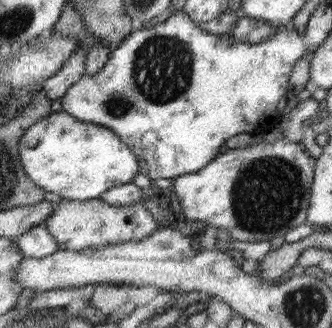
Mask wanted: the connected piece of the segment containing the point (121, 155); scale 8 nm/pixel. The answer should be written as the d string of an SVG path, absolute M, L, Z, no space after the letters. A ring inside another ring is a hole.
M53 111L27 129L19 145L19 158L25 168L25 175L29 176L45 192L57 194L65 200L76 201L95 200L109 191L111 187L133 182L139 173L140 164L134 151L131 151L131 148L123 143L114 131L95 123L79 121L65 111Z

